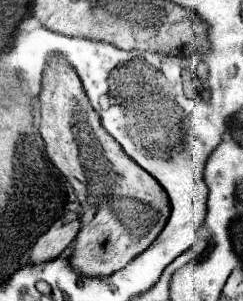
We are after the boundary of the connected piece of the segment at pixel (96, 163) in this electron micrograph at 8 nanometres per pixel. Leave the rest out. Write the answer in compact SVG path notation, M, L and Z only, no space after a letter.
M60 57L52 59L42 83L40 135L50 161L70 181L80 203L80 231L72 245L70 265L82 277L108 277L136 259L160 235L170 215L168 195L100 125L72 67L64 65Z

